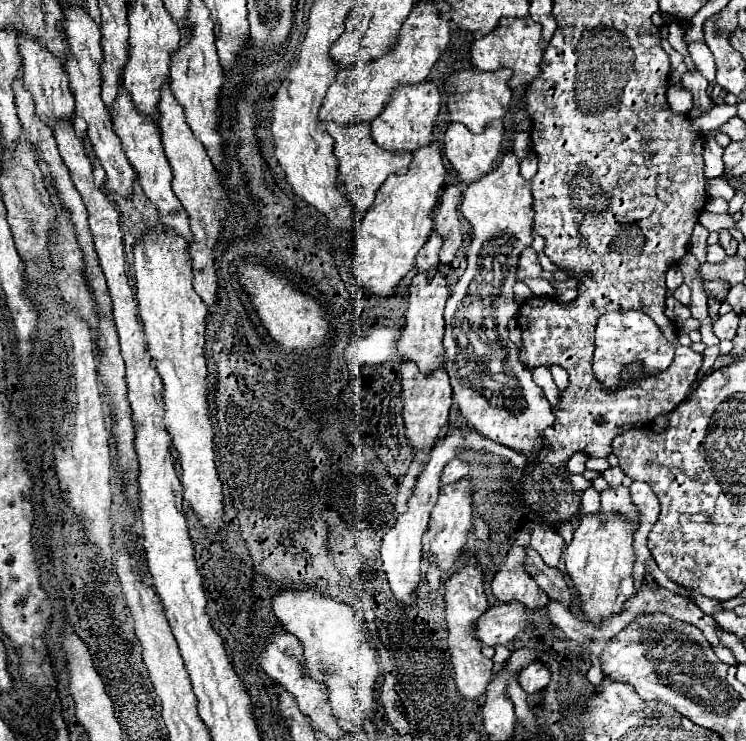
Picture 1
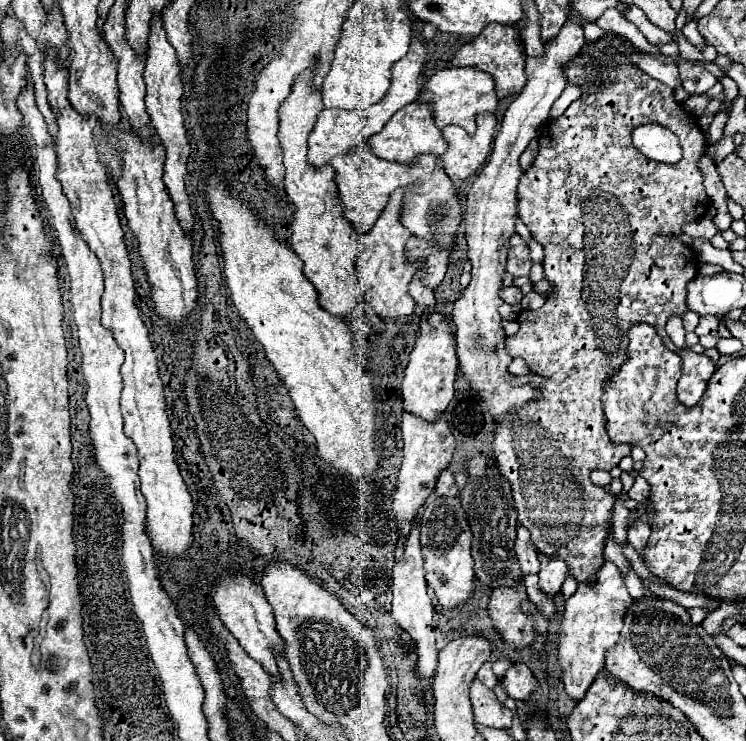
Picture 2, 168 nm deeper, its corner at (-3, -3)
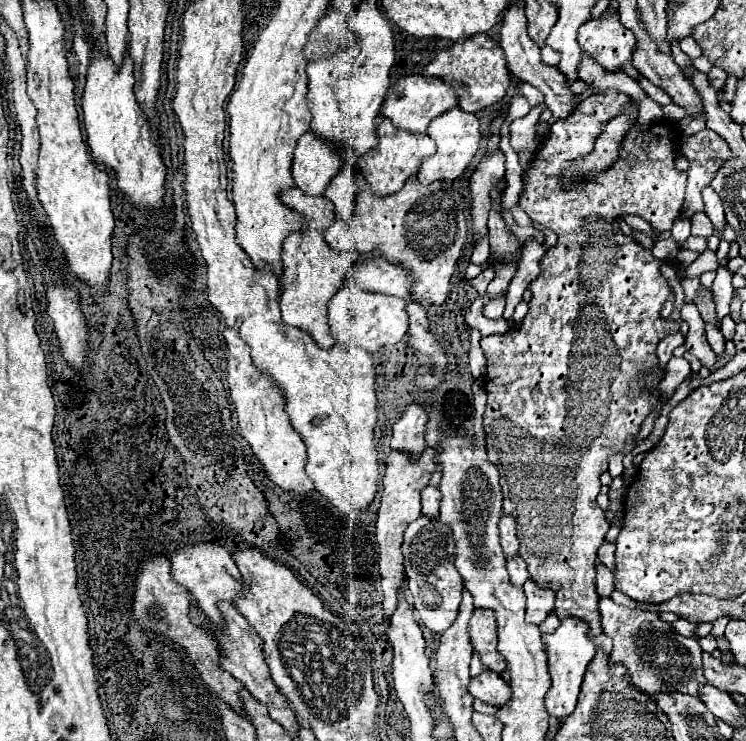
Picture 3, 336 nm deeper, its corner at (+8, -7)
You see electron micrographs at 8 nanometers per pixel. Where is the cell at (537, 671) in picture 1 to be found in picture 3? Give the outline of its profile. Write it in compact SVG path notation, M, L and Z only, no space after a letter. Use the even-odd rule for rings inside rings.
M484 670L480 676L470 680L468 692L472 696L476 696L478 700L492 704L492 706L504 704L504 700L508 700L508 696L510 696L508 682L502 676L498 676L496 672L488 672L488 670Z

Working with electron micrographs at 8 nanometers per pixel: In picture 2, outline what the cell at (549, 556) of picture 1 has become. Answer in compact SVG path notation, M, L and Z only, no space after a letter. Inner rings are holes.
M539 554L541 560L541 572L539 572L539 586L543 588L543 592L547 592L549 596L559 594L561 584L565 580L565 572L567 572L567 564L563 560L559 560L557 556L547 556L547 554Z

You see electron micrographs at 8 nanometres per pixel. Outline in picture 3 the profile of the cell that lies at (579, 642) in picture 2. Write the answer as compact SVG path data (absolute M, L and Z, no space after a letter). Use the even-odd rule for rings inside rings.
M576 618L562 620L560 628L554 634L544 634L544 642L548 650L548 668L552 676L552 686L550 686L550 692L544 696L544 706L550 716L566 718L568 714L572 714L576 706L578 692L584 680L584 672L590 660L594 658L596 650L602 648L604 652L610 652L612 642L606 634L600 634L598 638L588 638L588 624L582 624L582 620L576 620Z

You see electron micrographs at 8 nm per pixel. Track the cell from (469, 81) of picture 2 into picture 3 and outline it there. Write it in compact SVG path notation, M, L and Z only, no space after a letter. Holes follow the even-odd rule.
M412 74L412 76L400 78L394 86L388 88L384 104L380 106L380 114L384 118L390 118L392 124L398 128L424 134L430 120L440 116L440 112L446 112L450 108L456 108L456 92L450 84L444 84L444 80L440 80L440 78Z

